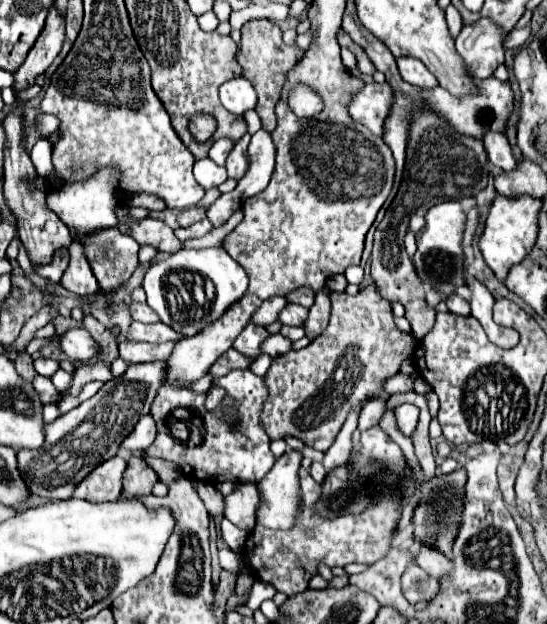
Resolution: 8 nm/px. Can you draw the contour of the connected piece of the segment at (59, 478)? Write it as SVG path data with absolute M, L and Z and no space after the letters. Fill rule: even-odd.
M166 362L130 364L120 378L108 380L96 396L60 416L56 422L46 424L46 442L40 450L18 450L18 470L30 492L48 500L68 500L76 484L80 484L92 468L116 456L120 440L132 432L142 414L150 414L150 404L164 380L164 368ZM56 444L58 454L52 450Z

